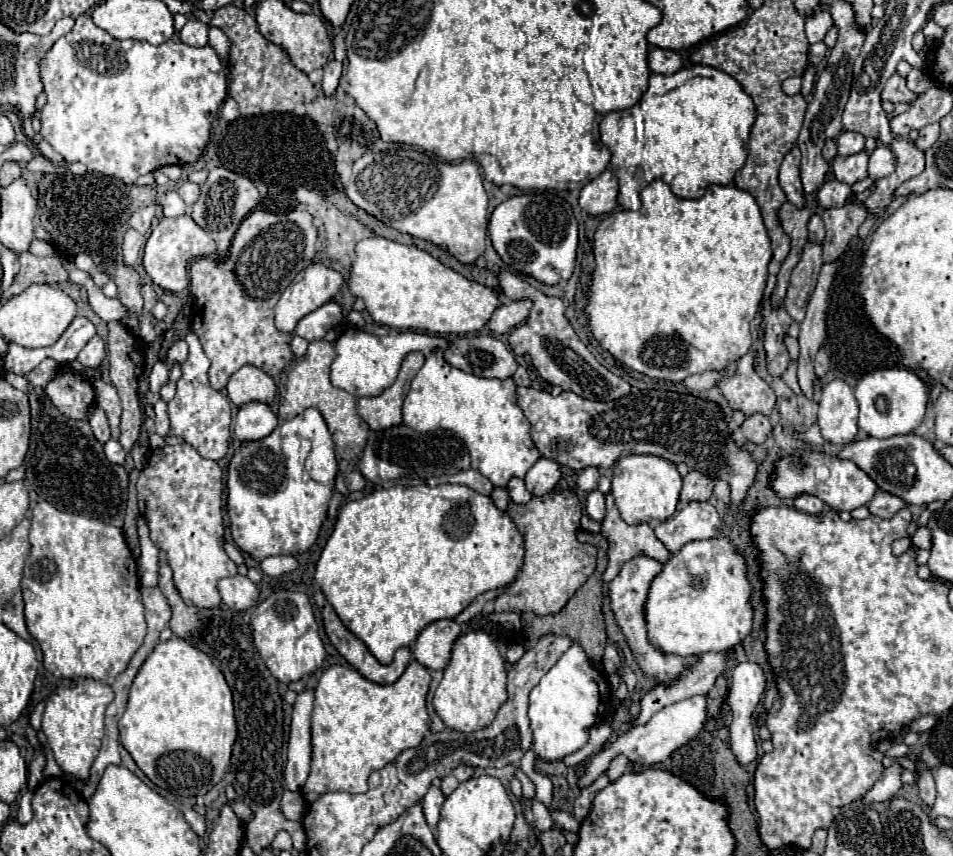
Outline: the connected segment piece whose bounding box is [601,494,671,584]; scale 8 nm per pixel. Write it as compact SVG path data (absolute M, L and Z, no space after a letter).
M607 494L605 500L607 500L607 516L601 524L601 534L609 542L607 552L609 564L603 574L603 584L609 584L617 576L621 564L635 556L643 554L661 564L671 558L671 552L663 546L663 542L657 540L649 524L637 524L637 526L625 524L623 518L619 516L619 510L613 504L613 496Z

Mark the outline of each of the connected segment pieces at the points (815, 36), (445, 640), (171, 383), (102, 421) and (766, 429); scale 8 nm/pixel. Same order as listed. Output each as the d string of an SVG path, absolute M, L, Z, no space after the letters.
M821 10L821 12L815 12L813 16L809 16L805 22L809 44L821 42L831 26L833 26L833 20L831 20L831 14L827 10Z
M437 620L429 624L415 640L415 660L429 670L445 670L451 660L451 648L461 632L463 626L455 620Z
M169 376L167 384L163 384L161 390L159 390L159 398L161 398L161 400L169 402L169 400L175 396L175 384L177 384L177 380L179 380L177 376Z
M95 406L89 424L91 424L91 430L93 430L95 438L97 438L101 444L105 444L105 442L109 440L109 424L107 424L105 412L103 412L99 406Z
M753 414L743 422L741 430L749 442L763 444L767 440L767 436L771 434L771 422L765 414Z

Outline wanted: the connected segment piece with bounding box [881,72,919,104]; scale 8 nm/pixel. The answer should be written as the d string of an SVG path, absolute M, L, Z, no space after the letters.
M897 72L889 78L889 82L885 84L883 92L881 92L881 98L883 100L889 100L893 104L899 104L899 102L913 102L917 100L919 96L915 92L911 92L905 84L905 78L901 78Z

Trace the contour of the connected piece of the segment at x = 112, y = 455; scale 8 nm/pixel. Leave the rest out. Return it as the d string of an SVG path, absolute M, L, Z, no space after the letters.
M109 440L105 444L105 456L111 464L125 464L125 458L127 458L127 452L121 448L121 444L117 440Z

